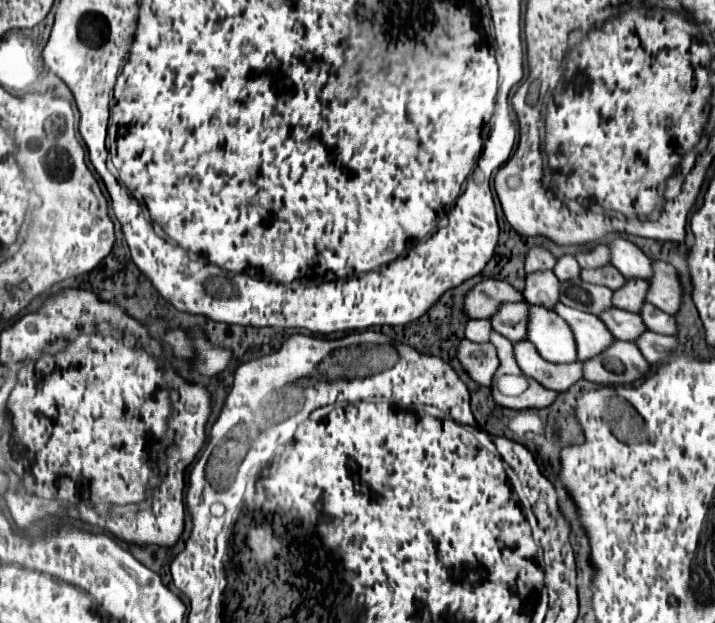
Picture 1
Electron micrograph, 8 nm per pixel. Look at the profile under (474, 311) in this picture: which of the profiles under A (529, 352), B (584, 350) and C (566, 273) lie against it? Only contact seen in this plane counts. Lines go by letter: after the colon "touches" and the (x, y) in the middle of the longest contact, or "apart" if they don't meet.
A: apart
B: apart
C: apart

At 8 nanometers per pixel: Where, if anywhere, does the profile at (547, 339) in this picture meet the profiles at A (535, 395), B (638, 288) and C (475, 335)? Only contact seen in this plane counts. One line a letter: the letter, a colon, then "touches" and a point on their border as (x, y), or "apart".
A: apart
B: apart
C: apart

